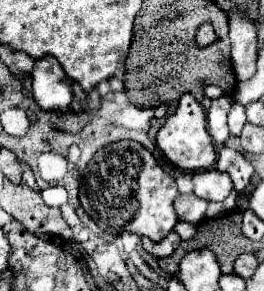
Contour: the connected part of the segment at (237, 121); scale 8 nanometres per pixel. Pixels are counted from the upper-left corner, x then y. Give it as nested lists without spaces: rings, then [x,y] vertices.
[[[235,102],[233,108],[231,108],[231,112],[229,112],[229,130],[231,130],[231,134],[233,136],[239,136],[245,122],[247,122],[245,120],[245,108]]]

